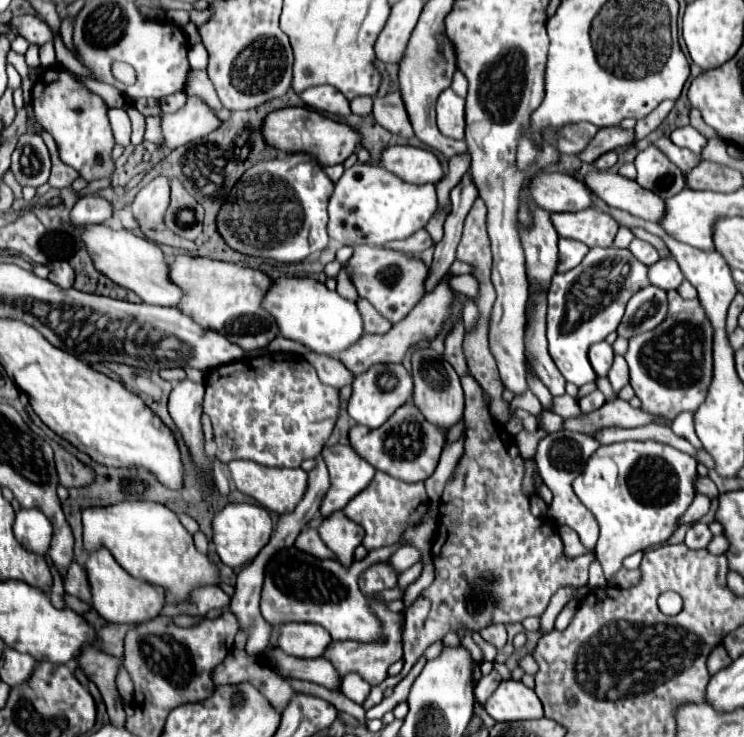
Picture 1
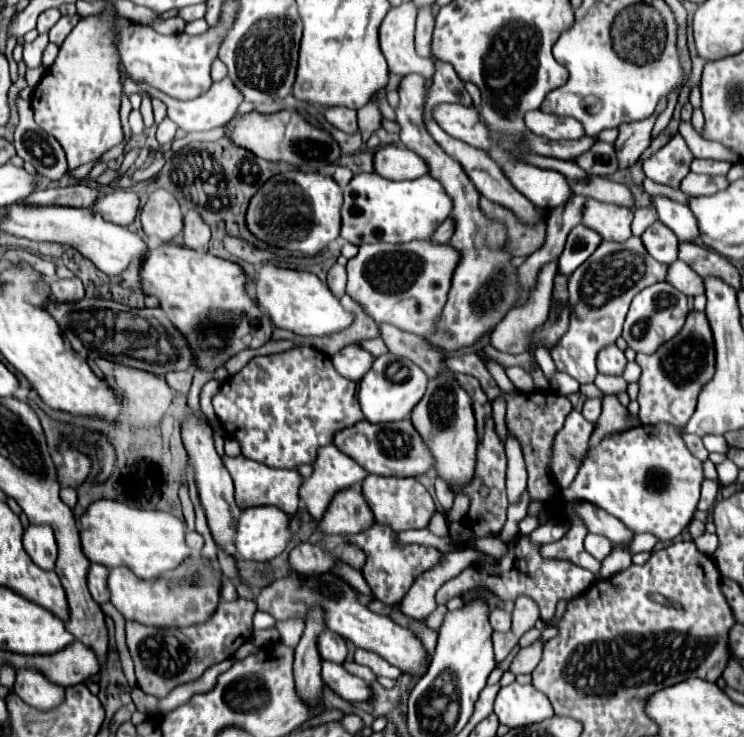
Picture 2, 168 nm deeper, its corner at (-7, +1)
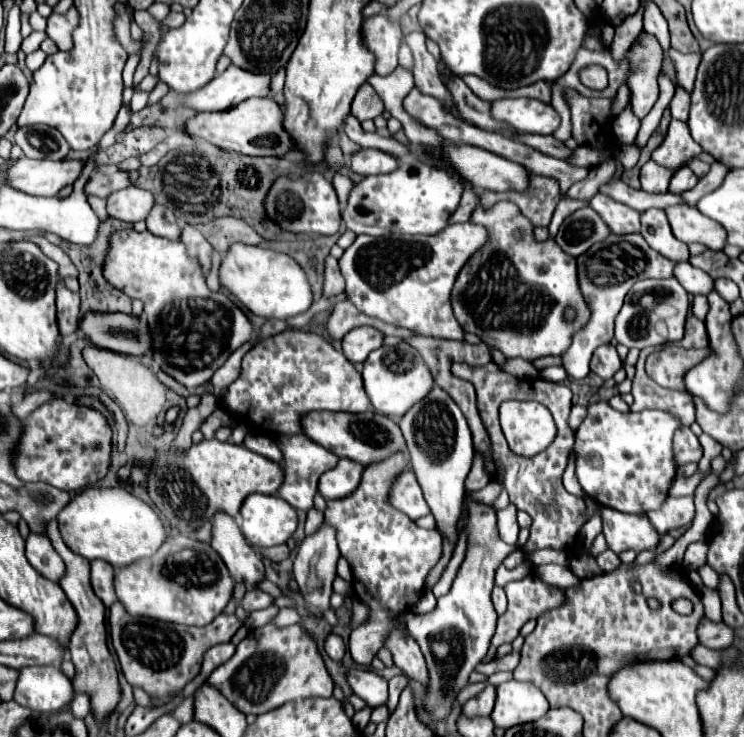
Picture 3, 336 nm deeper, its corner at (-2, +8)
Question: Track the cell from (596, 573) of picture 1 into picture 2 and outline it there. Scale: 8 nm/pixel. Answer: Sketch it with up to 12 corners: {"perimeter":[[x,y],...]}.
{"perimeter":[[588,534],[584,548],[596,560],[610,554],[612,542],[604,536]]}

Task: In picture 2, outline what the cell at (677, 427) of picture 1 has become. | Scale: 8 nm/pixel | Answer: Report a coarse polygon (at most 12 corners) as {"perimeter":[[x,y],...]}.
{"perimeter":[[704,436],[708,452],[726,454],[728,444],[722,436]]}

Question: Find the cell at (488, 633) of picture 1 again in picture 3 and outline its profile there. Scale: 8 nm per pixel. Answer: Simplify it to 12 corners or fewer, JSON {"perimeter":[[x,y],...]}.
{"perimeter":[[501,587],[493,589],[497,615],[507,611],[507,597]]}

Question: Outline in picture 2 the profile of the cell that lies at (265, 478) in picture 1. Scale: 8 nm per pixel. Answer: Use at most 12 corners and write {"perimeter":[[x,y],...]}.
{"perimeter":[[222,456],[238,506],[272,504],[294,516],[302,476]]}

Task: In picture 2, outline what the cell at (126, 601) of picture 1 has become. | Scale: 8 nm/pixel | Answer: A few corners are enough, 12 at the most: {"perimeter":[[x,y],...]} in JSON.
{"perimeter":[[192,554],[140,580],[110,570],[110,602],[146,626],[196,626],[220,604],[218,564]]}

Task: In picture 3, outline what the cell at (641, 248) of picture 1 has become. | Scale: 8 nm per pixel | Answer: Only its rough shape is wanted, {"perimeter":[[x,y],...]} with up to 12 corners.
{"perimeter":[[663,209],[641,213],[641,235],[661,255],[687,261]]}

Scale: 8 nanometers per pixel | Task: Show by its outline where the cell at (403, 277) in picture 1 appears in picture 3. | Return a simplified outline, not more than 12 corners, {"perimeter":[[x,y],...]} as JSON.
{"perimeter":[[357,235],[339,259],[347,299],[419,335],[465,341],[449,295],[487,241]]}

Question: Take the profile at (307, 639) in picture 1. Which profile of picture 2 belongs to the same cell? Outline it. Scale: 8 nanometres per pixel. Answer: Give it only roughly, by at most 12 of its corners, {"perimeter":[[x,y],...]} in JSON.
{"perimeter":[[330,632],[320,634],[318,650],[324,660],[344,664],[346,640]]}

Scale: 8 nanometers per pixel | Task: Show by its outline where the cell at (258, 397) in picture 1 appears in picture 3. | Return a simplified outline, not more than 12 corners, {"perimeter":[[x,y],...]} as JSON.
{"perimeter":[[317,333],[257,343],[221,407],[269,435],[311,411],[371,407]]}

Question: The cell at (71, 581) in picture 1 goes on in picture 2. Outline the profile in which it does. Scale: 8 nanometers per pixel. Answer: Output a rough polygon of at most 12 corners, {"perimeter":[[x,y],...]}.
{"perimeter":[[92,564],[88,588],[98,604],[110,600],[108,568]]}

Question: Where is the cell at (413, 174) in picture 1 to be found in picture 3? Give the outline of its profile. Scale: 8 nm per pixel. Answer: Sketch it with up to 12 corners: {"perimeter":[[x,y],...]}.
{"perimeter":[[361,149],[351,169],[361,175],[391,173],[399,159],[379,149]]}

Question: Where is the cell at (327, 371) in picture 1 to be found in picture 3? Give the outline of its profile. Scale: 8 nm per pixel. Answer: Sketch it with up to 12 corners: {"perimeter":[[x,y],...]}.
{"perimeter":[[357,327],[343,337],[341,349],[351,363],[363,363],[381,347],[383,333]]}

